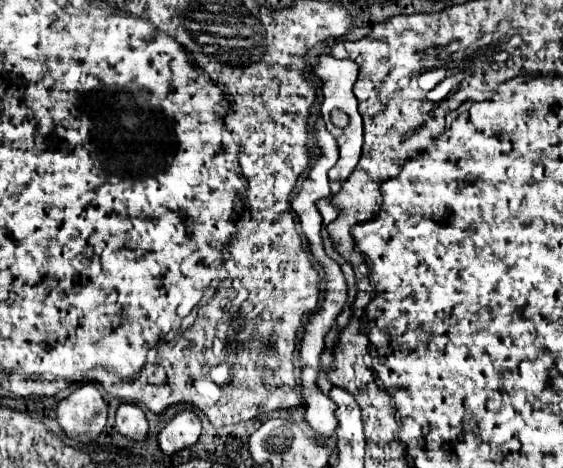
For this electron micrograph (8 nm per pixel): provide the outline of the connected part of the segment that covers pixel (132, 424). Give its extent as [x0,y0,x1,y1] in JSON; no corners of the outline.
[115,404,149,442]

